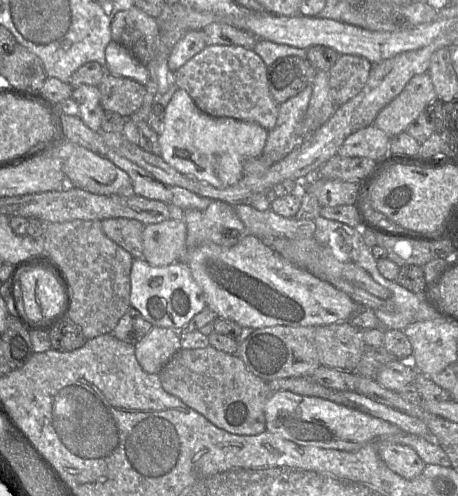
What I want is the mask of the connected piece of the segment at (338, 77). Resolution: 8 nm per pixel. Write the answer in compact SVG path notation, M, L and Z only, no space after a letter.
M339 55L328 70L330 95L335 105L343 105L362 90L371 67L372 63L362 56Z

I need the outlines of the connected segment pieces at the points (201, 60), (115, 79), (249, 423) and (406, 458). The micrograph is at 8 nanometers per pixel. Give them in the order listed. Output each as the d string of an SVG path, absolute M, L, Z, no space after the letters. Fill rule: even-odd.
M208 45L175 72L175 83L208 115L256 122L266 130L276 124L279 105L269 90L267 66L252 49Z
M107 73L98 88L104 110L118 113L122 117L136 113L147 92L145 85L136 80Z
M208 345L205 348L180 348L158 373L163 389L202 414L212 424L237 435L256 435L266 430L265 404L272 394L269 383L247 369L237 354L228 354Z
M376 440L377 453L383 462L396 474L415 479L423 472L426 464L410 446Z

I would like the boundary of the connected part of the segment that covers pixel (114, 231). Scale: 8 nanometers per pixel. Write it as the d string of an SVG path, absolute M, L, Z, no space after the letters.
M109 218L101 220L104 234L128 251L134 259L142 259L144 224L135 219Z

